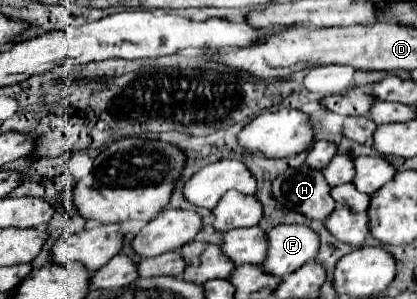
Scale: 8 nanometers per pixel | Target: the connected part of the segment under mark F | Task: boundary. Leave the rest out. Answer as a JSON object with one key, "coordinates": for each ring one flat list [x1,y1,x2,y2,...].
{"coordinates":[[282,224,268,232,268,260,264,262,264,270,274,276,288,276,306,262,314,260,320,246,320,236,306,224]]}

